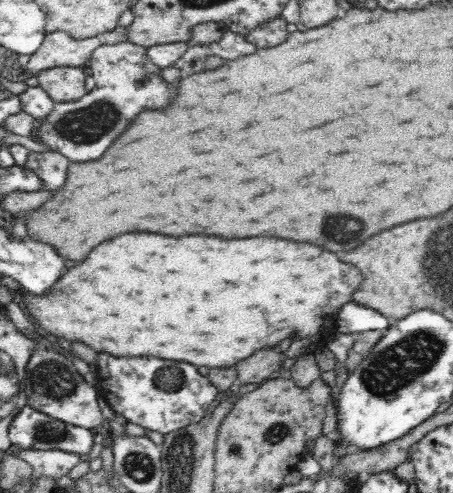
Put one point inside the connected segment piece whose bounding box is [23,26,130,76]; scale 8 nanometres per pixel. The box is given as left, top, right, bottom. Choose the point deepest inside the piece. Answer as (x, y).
(58, 49)

